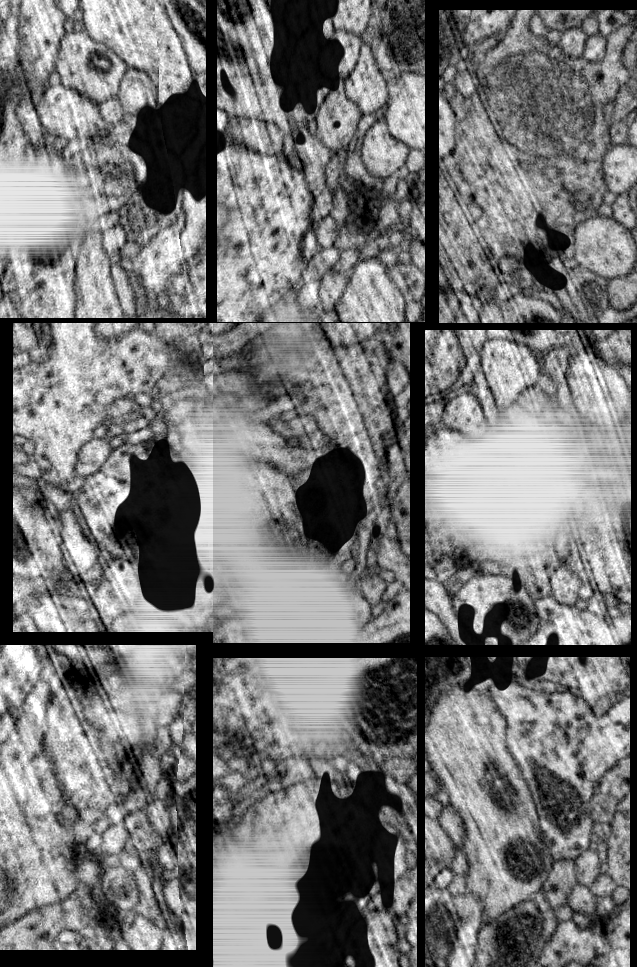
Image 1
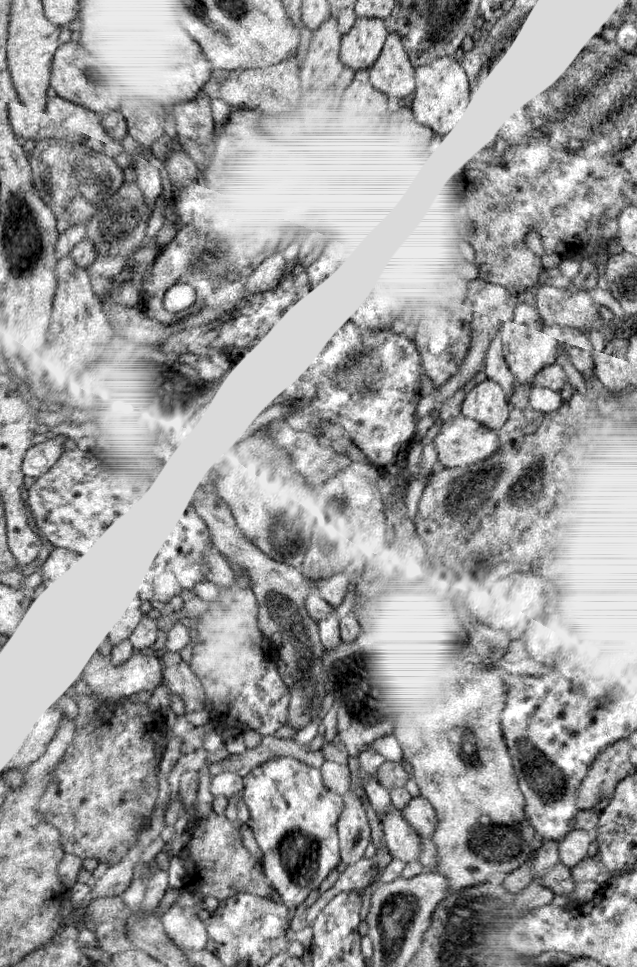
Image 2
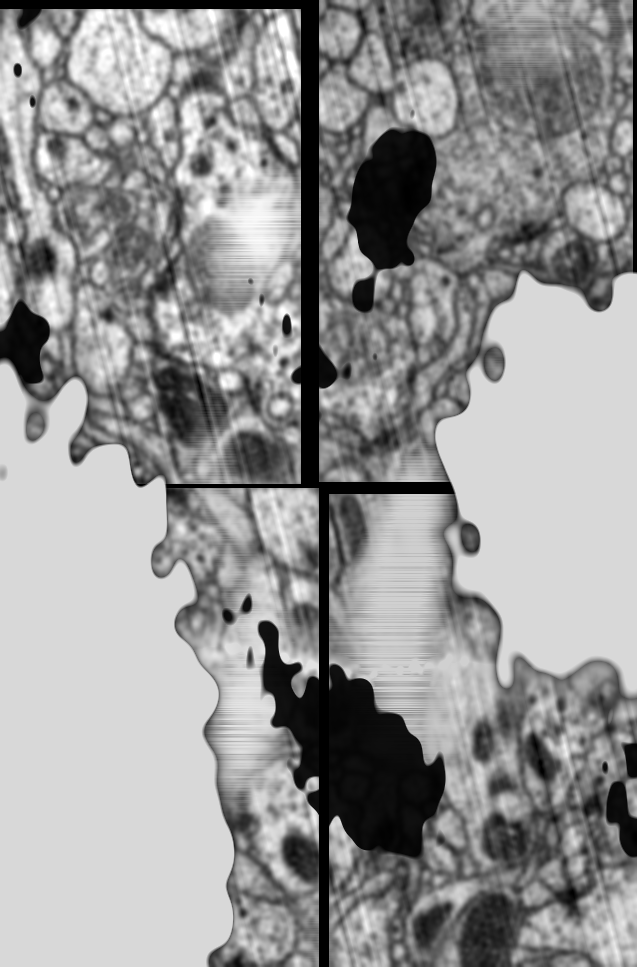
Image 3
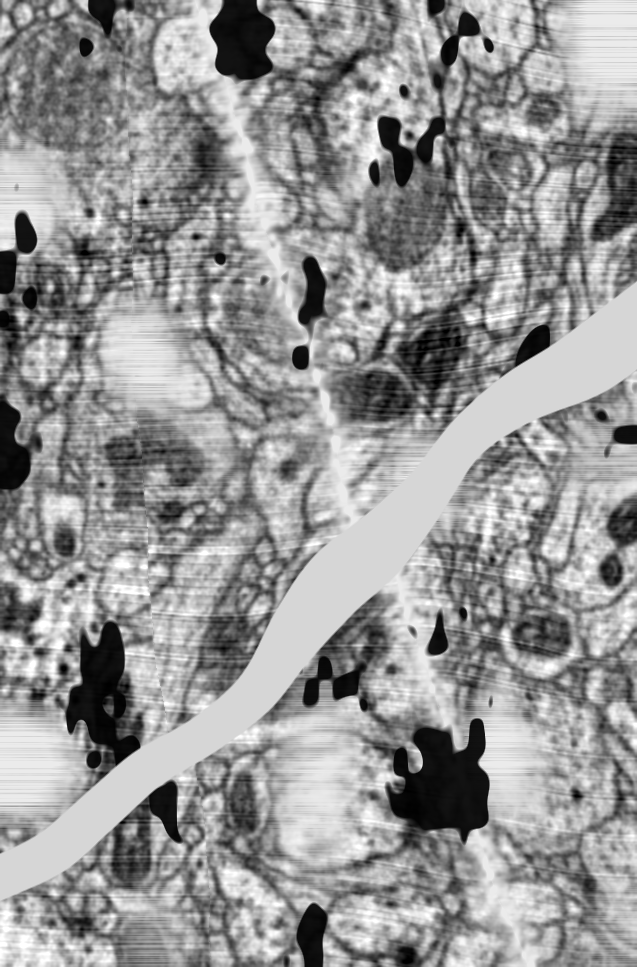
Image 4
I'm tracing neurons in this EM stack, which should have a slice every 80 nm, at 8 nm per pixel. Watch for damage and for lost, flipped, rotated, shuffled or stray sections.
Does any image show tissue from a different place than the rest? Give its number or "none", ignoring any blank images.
none

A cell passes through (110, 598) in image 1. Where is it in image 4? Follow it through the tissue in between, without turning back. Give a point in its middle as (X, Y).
(518, 574)

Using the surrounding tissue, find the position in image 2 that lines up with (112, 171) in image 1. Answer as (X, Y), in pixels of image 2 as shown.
(79, 172)

